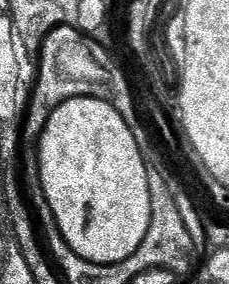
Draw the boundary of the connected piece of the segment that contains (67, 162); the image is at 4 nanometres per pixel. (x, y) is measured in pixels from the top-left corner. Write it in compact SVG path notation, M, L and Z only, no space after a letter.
M84 96L68 98L50 113L46 126L41 130L39 145L39 189L47 196L47 204L55 216L63 240L67 240L67 244L79 257L97 265L125 261L143 244L151 222L147 155L139 148L127 120L115 112L110 102Z

